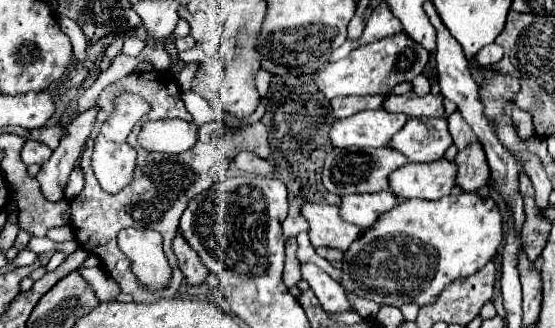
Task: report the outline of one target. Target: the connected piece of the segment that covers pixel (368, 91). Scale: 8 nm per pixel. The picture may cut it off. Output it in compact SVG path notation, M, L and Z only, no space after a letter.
M397 33L397 35L385 37L381 41L361 45L361 47L353 49L345 59L329 63L325 69L319 71L319 75L315 77L313 83L327 99L333 99L337 95L341 95L341 97L389 95L397 83L413 81L417 75L421 75L423 63L427 63L427 51L423 51L423 47L415 47L415 43L411 43L411 39L407 39L407 35Z

